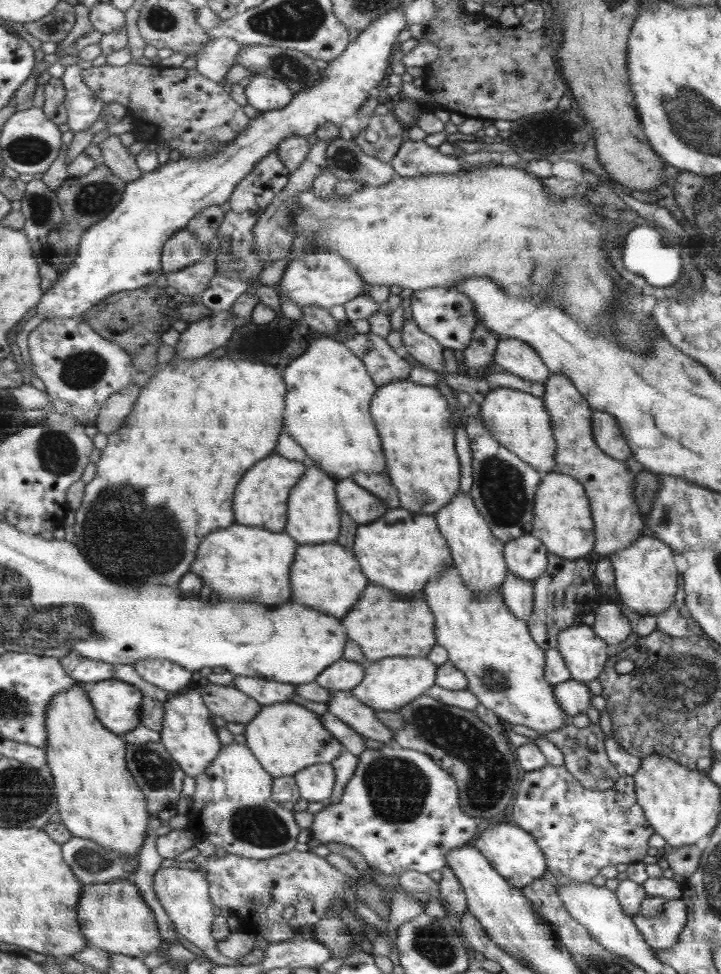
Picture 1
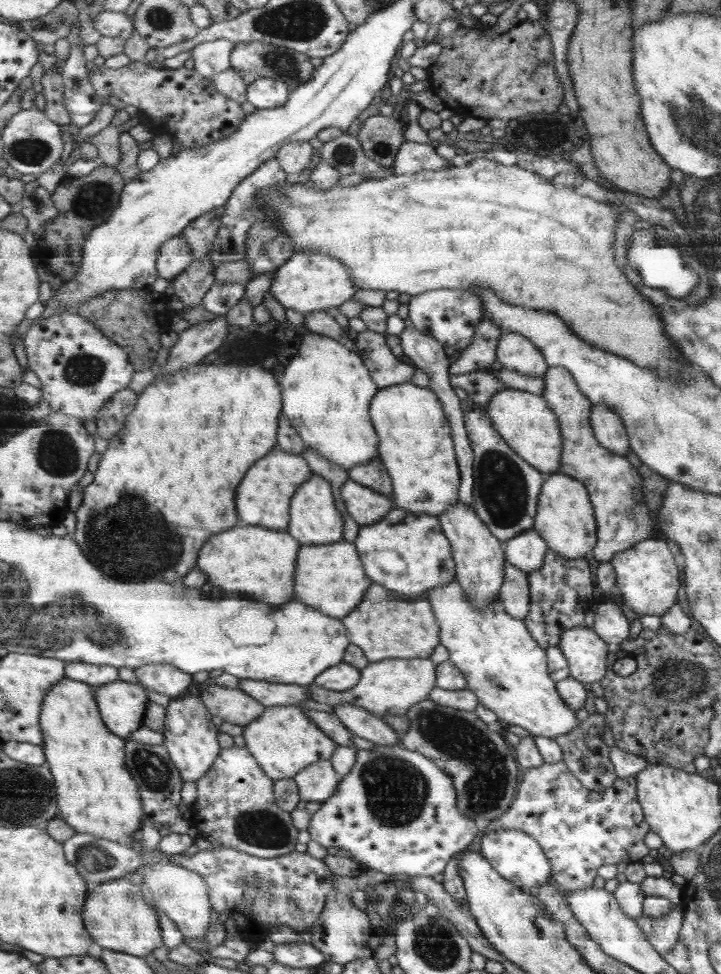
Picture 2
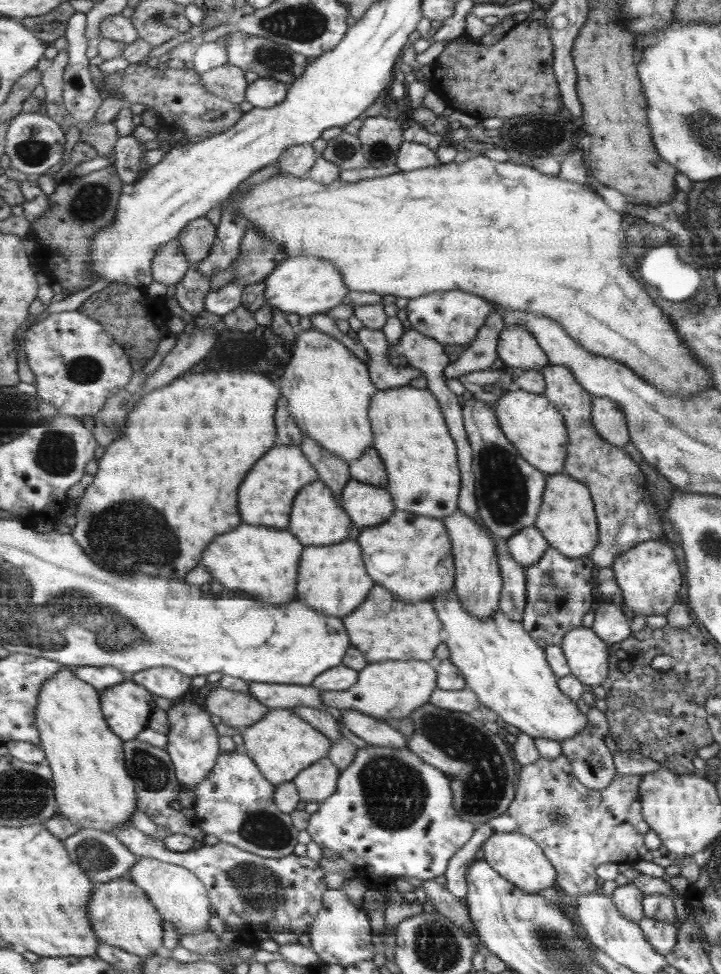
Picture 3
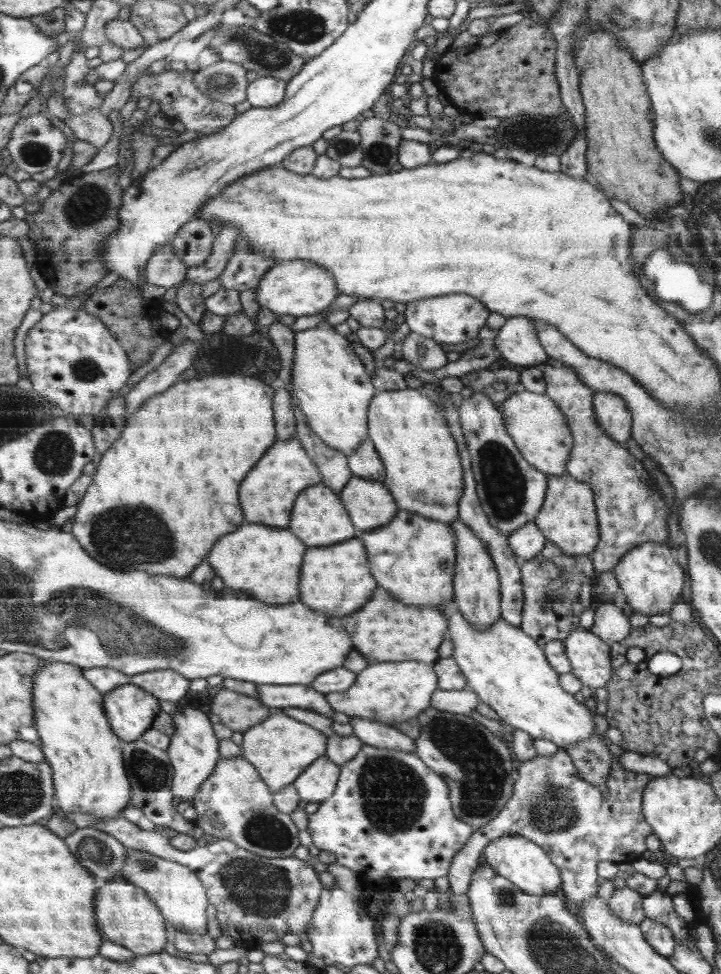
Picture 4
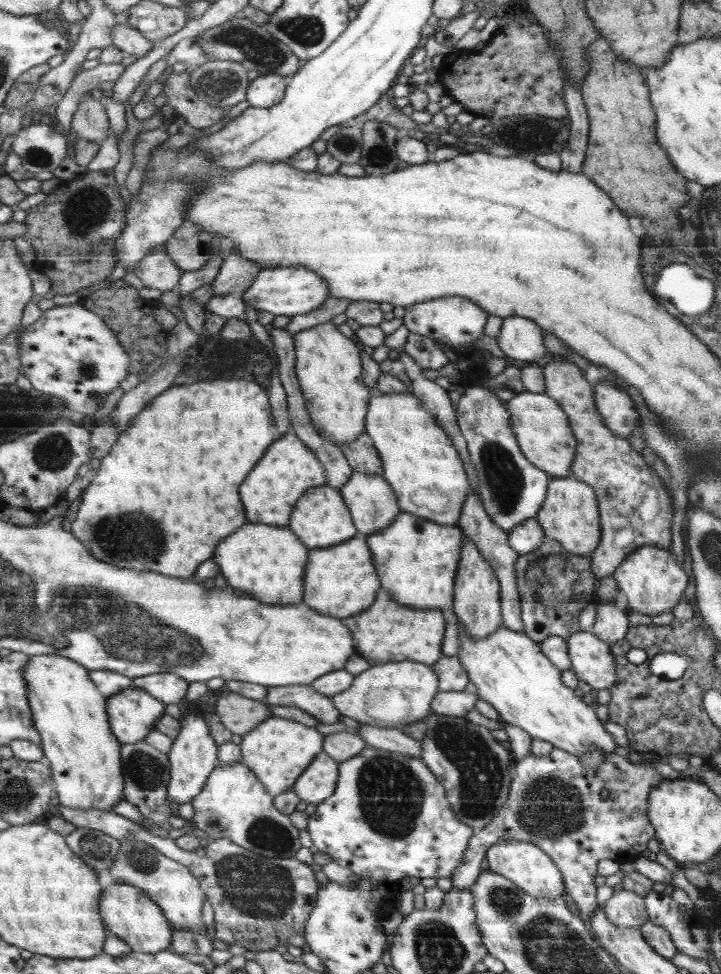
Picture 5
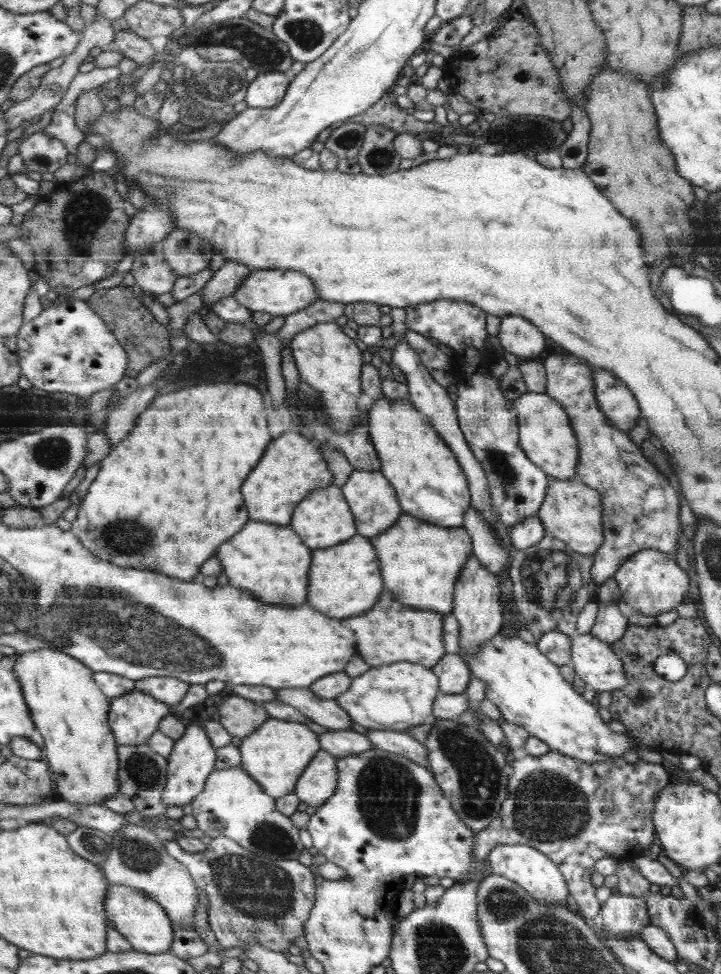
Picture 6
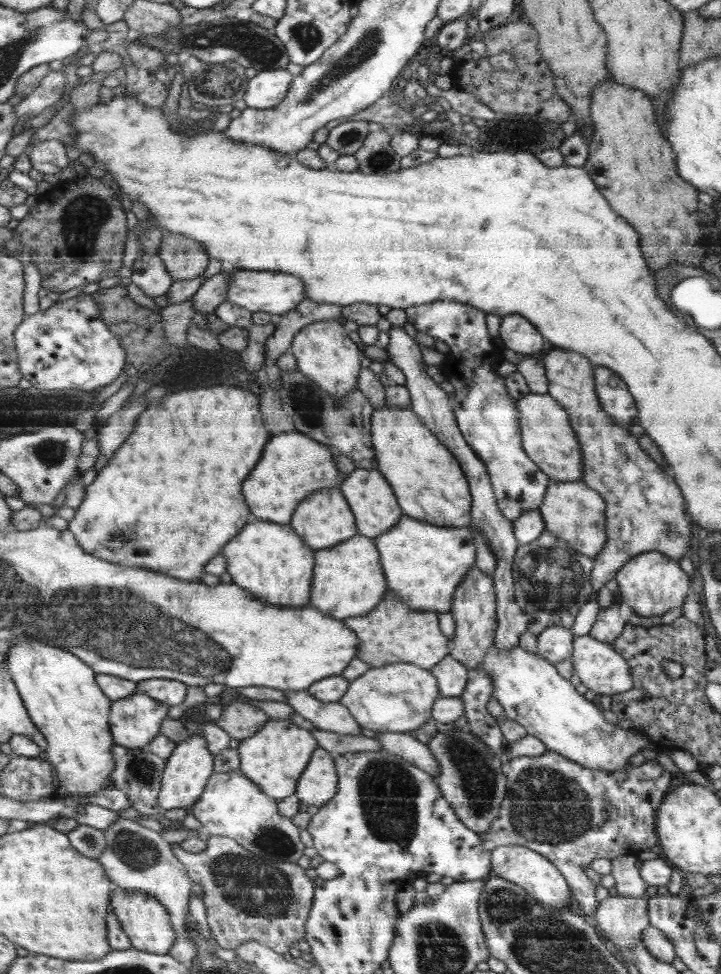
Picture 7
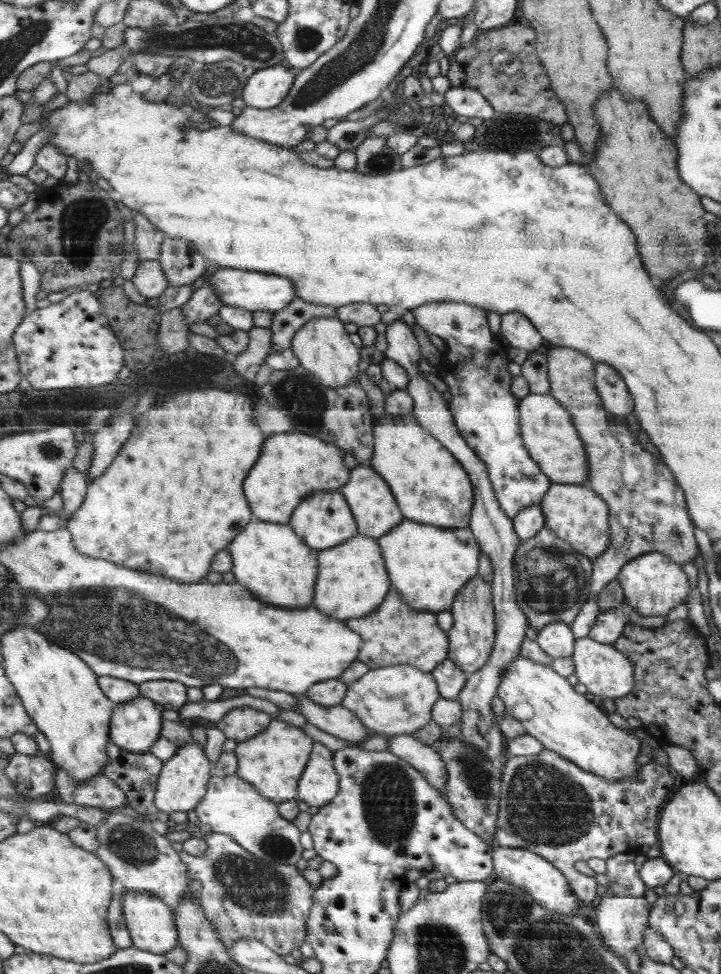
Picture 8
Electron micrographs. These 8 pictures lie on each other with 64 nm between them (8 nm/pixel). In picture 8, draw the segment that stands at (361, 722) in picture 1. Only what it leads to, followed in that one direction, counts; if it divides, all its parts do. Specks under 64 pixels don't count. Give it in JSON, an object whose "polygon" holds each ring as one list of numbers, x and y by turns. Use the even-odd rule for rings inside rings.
{"polygon":[[411,734,390,735,387,752,394,753,418,769,445,797,448,772,436,748,423,744,423,741,416,740]]}

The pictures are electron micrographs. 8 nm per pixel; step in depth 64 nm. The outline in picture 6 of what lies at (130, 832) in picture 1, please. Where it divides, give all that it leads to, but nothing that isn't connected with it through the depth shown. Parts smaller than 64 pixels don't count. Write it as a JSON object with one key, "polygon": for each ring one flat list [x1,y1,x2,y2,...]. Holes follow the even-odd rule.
{"polygon":[[44,648,38,652,17,652,16,655,20,655,16,671,19,672,20,680,23,681,24,694,35,723,46,738,45,758,54,770,57,796,72,804,104,805,106,800,112,800,121,794,119,752,121,745,111,723,112,699,96,682,95,670,70,653,52,650,52,648]]}

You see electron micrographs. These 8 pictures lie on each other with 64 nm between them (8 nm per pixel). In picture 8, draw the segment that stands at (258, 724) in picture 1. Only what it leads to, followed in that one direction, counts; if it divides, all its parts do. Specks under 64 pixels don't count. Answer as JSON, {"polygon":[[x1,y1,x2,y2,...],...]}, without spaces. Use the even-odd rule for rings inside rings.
{"polygon":[[272,718,270,726,266,727,260,734,241,743,235,752,239,759,239,775,249,784,255,786,264,797,282,803,290,800,296,795,298,782,288,782,298,780,303,777,307,769,307,763,314,747,315,741,300,727,296,727,278,718]]}

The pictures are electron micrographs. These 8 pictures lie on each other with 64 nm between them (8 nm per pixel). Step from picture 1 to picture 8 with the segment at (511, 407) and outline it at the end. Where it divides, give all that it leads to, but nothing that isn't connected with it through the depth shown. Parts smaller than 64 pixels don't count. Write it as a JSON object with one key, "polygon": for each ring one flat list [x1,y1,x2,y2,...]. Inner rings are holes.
{"polygon":[[548,392,530,393,519,402,522,418,523,442,539,467,553,482,562,484,586,484,590,476,590,464,586,464,587,452,583,440,571,420,571,413]]}

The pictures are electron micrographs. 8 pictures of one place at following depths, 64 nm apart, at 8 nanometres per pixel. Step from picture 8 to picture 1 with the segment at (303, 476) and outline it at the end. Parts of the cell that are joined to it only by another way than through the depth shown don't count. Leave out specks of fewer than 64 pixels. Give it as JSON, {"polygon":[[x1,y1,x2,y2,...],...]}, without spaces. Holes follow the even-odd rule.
{"polygon":[[274,454,268,460,260,460,248,476,244,476,244,484,238,488,236,496,236,520,248,526,262,526,272,530,284,530,287,524,286,508,290,502,291,491,307,472,307,466,298,460,288,460,287,457]]}

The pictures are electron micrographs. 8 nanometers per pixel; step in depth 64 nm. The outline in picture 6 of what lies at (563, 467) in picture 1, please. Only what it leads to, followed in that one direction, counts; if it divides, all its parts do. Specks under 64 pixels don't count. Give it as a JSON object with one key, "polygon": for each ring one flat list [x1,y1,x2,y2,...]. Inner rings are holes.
{"polygon":[[550,353,543,365,547,374,545,393,567,411,578,438,576,477,595,488,603,500,605,540,593,555,592,580,596,584,607,582,632,555,644,549,676,554,684,532,683,522,678,520,678,500,666,496,664,488,668,486,668,480,664,474,648,464,636,444,600,412,595,400,593,370,575,355]]}

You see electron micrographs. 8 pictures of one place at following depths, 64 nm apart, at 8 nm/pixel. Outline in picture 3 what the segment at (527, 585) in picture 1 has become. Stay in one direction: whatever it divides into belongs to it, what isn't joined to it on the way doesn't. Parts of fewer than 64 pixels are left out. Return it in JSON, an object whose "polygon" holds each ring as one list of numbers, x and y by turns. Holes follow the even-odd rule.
{"polygon":[[492,534,498,545,499,564,502,566,503,588,499,610,512,620,520,621,526,610,526,577,524,567,508,554,506,539]]}

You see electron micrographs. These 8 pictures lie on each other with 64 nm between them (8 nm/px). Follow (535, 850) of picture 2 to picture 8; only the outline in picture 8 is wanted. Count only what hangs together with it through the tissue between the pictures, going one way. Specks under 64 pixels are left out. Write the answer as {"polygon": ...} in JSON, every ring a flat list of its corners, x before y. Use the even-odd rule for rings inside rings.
{"polygon":[[496,847,493,851,495,852,495,878,522,887,531,899,543,905,545,909,562,914,576,914,578,898,571,890,567,877,551,861,525,848]]}

